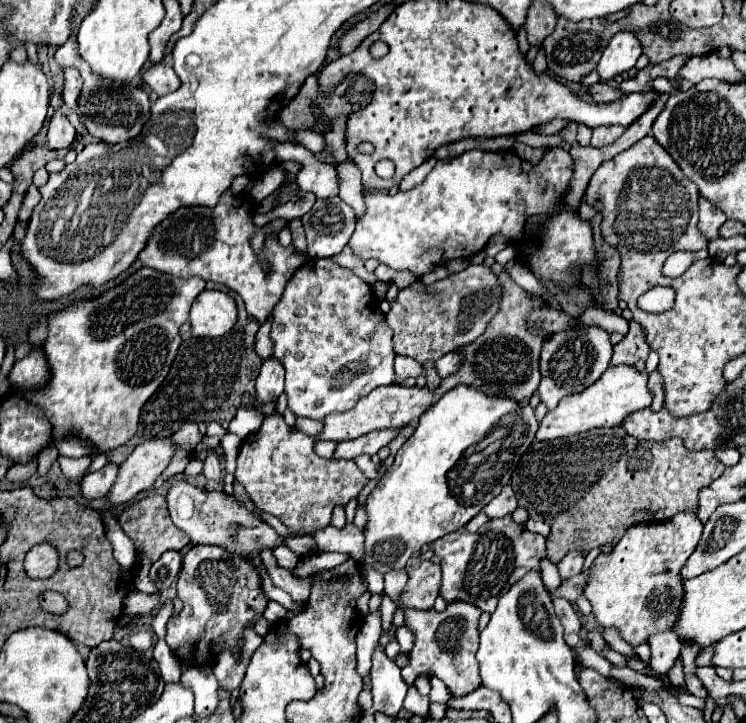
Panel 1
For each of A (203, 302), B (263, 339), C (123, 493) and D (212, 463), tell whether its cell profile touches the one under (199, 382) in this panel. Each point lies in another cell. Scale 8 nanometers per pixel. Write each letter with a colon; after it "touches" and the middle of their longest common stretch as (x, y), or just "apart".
A: touches (233, 325)
B: touches (254, 344)
C: touches (141, 442)
D: apart

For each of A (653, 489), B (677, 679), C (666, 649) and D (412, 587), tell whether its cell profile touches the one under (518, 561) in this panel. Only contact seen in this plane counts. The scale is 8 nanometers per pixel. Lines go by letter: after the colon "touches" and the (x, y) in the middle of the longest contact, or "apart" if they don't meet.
A: touches (545, 548)
B: apart
C: apart
D: touches (440, 579)

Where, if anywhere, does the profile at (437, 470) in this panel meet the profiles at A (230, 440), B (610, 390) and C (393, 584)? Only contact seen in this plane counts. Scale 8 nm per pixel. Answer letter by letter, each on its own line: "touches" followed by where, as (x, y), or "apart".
A: apart
B: touches (537, 430)
C: touches (393, 569)

